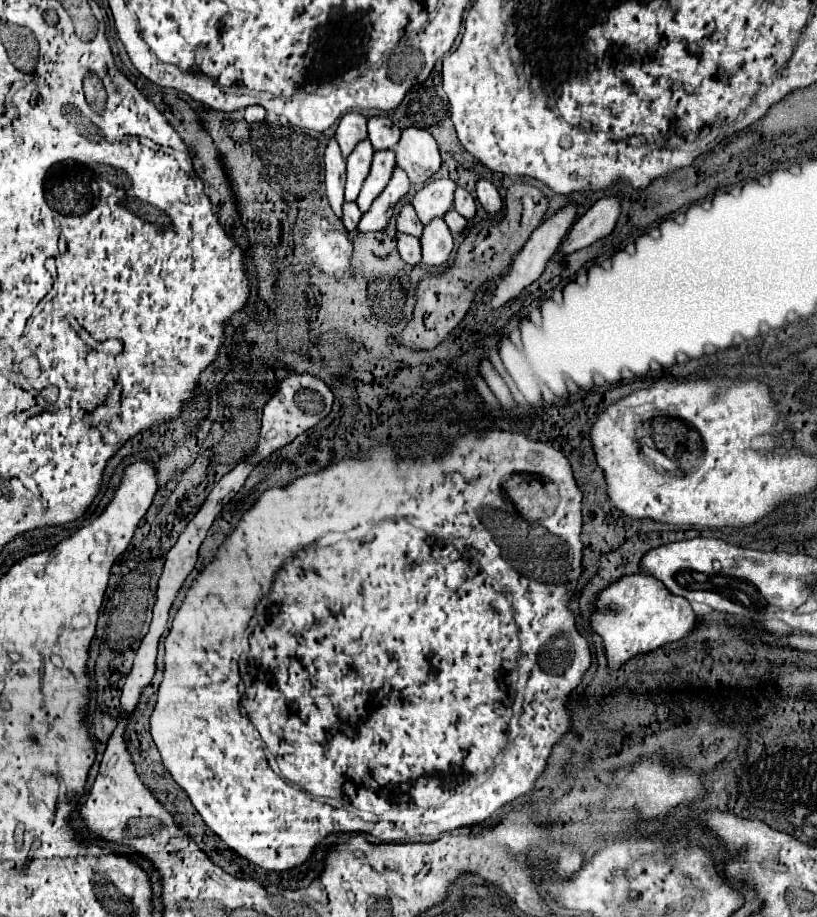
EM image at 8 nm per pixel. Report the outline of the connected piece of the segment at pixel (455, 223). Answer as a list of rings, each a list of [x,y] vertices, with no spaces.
[[[448,211],[446,217],[444,217],[444,221],[446,221],[446,225],[450,227],[452,233],[464,233],[466,225],[468,225],[466,219],[460,213],[456,213],[456,211]]]

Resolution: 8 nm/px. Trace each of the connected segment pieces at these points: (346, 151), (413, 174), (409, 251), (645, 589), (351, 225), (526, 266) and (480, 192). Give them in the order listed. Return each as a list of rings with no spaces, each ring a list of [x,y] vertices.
[[[346,113],[336,129],[336,141],[340,145],[340,151],[344,157],[350,155],[350,151],[354,151],[354,147],[368,137],[368,129],[366,129],[366,117],[358,115],[358,113]]]
[[[424,129],[402,131],[400,143],[394,149],[396,165],[402,167],[412,183],[424,185],[434,173],[438,173],[442,159],[438,153],[436,139]]]
[[[398,233],[398,251],[400,251],[400,257],[412,267],[422,263],[422,247],[420,247],[418,239]]]
[[[626,575],[606,587],[596,603],[596,615],[592,615],[594,631],[604,639],[608,665],[618,669],[634,655],[658,649],[664,643],[678,641],[696,627],[696,613],[684,597],[672,595],[662,581],[652,575]]]
[[[344,203],[344,217],[342,217],[342,223],[344,227],[352,233],[356,231],[358,223],[360,223],[360,217],[362,217],[362,211],[358,209],[356,203]]]
[[[566,205],[564,209],[560,209],[554,217],[550,217],[548,221],[544,221],[528,239],[528,243],[524,245],[524,249],[518,253],[518,257],[514,259],[514,263],[510,265],[510,271],[500,279],[500,283],[496,285],[494,289],[494,295],[490,299],[490,307],[492,311],[498,311],[500,307],[504,307],[508,301],[516,299],[528,285],[532,285],[544,271],[548,259],[552,257],[552,253],[556,251],[558,243],[564,239],[564,235],[568,233],[572,221],[574,221],[574,215],[576,215],[576,205]]]
[[[478,179],[476,197],[478,197],[480,205],[486,209],[486,213],[490,217],[500,217],[502,215],[502,197],[500,197],[500,193],[496,191],[496,187],[490,181]]]

